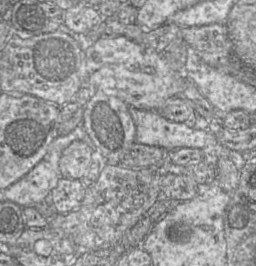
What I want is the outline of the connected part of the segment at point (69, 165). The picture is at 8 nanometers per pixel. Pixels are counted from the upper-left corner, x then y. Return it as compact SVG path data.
M73 141L62 152L60 170L62 177L82 180L92 164L92 149L83 141Z

